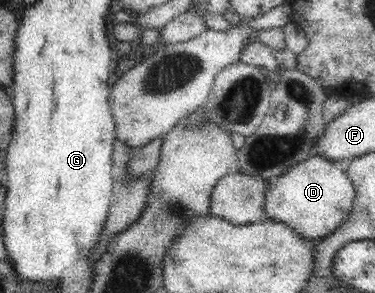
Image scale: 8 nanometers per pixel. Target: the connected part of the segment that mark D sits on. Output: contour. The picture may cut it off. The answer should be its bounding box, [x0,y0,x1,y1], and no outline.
[265,154,356,240]

